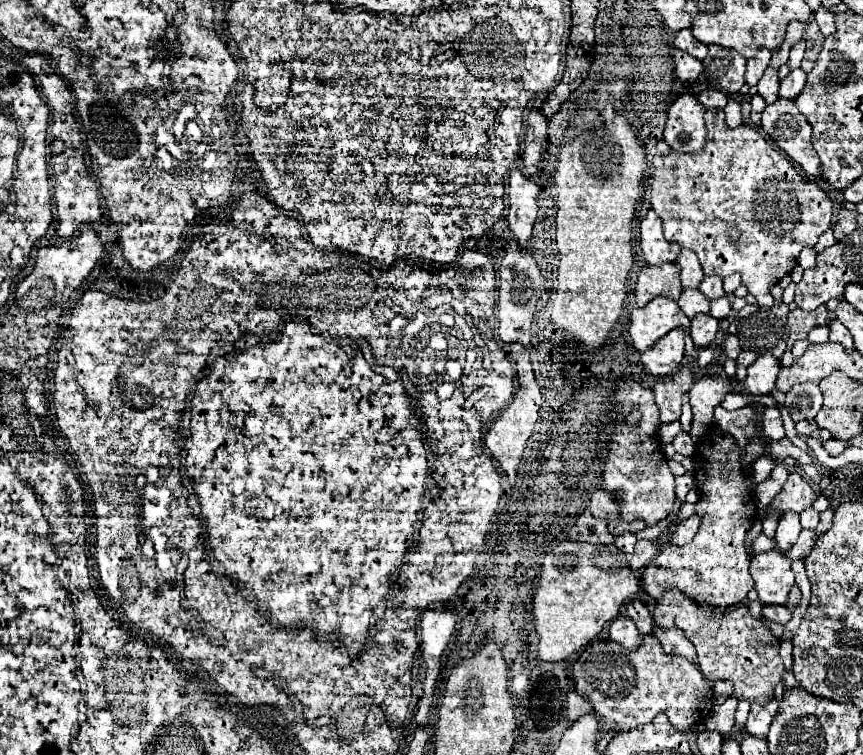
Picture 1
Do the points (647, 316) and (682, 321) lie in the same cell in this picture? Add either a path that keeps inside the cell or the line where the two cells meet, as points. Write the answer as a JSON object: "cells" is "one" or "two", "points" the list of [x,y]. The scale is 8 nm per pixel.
{"cells":"one","points":[[652,318]]}

